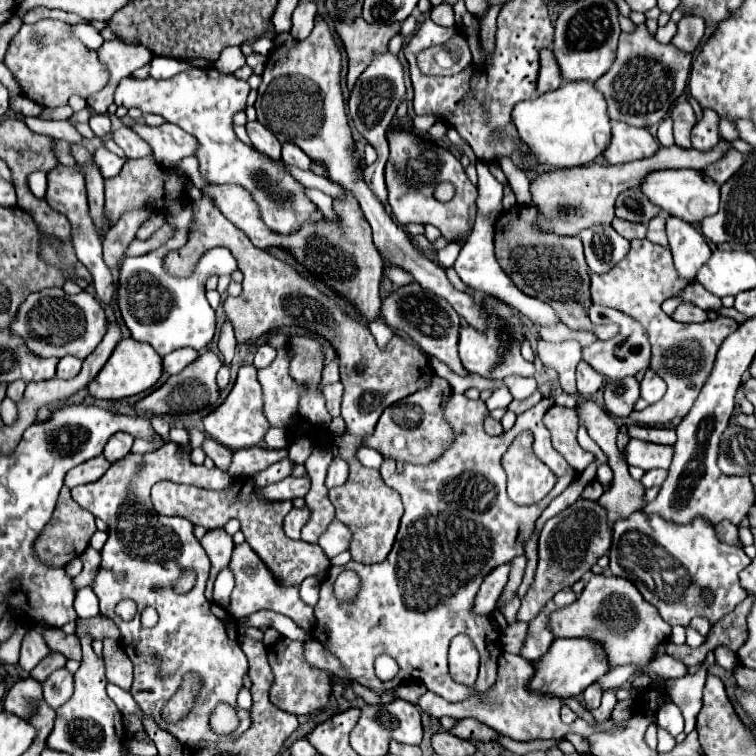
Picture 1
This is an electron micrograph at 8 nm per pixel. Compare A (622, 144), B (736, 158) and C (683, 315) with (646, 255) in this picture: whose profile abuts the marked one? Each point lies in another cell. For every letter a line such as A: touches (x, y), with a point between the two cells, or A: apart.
A: apart
B: apart
C: touches (687, 322)

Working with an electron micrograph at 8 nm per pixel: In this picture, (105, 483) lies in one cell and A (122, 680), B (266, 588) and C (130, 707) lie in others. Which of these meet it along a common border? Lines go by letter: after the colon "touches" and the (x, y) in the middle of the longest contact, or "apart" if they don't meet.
A: touches (131, 663)
B: touches (231, 615)
C: touches (135, 702)

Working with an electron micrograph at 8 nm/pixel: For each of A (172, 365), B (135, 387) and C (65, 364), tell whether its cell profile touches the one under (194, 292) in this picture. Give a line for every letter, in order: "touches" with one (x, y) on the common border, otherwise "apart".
A: touches (180, 348)
B: touches (148, 343)
C: apart

